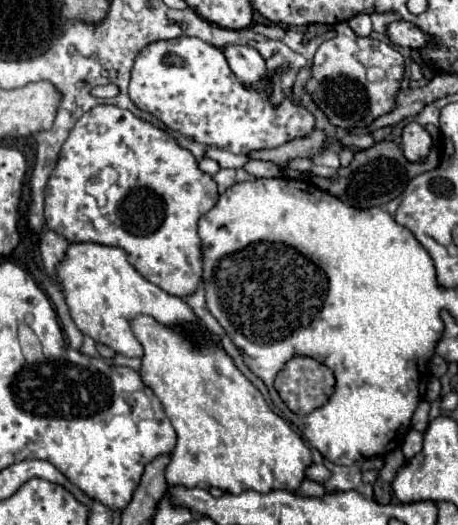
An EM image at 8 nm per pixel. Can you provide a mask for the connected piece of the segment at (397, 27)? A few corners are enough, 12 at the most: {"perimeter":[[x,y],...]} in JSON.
{"perimeter":[[409,21],[387,25],[391,43],[421,49],[429,37]]}

